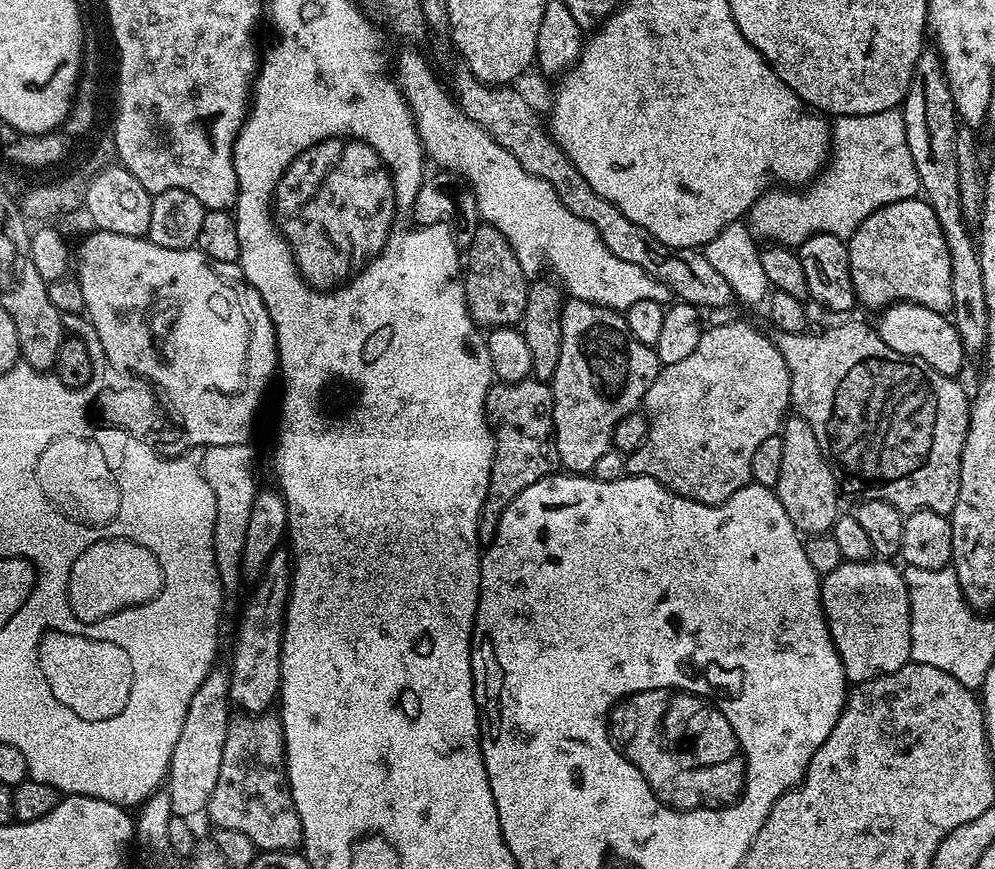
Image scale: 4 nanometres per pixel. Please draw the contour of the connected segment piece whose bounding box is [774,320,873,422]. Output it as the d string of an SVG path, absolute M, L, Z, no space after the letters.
M848 320L845 324L836 324L833 328L826 329L821 336L808 336L809 334L805 334L804 332L775 333L776 348L782 354L782 358L786 362L786 370L790 374L790 390L792 391L790 404L797 415L800 415L806 422L822 420L822 418L828 416L830 402L832 402L832 392L834 392L834 384L838 384L838 378L840 378L840 376L836 376L836 380L834 380L834 356L844 356L844 352L852 352L852 348L856 344L850 344L850 340L858 340L860 334L871 334L872 331L873 329L865 322Z

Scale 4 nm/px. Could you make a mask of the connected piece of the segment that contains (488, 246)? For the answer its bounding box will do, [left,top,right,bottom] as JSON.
[462,223,530,330]

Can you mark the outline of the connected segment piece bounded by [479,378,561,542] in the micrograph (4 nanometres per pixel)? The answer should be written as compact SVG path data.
M529 378L513 384L493 383L486 394L484 410L488 413L492 437L496 439L490 486L480 513L479 537L488 542L496 535L496 523L506 506L510 506L526 486L534 486L534 482L553 475L561 467L561 462L554 434L552 389L545 381Z

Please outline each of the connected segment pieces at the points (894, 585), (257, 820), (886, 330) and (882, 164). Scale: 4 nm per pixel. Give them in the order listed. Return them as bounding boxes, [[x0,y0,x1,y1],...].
[[820,558,912,685],[207,711,303,852],[878,304,966,377],[746,107,921,246]]

